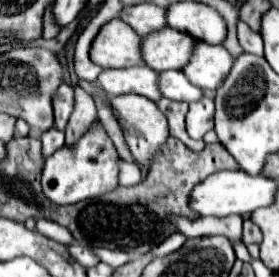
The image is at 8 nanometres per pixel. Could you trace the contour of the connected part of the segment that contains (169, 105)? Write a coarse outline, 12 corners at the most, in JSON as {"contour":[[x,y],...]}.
{"contour":[[168,98],[158,108],[168,118],[170,136],[182,140],[194,152],[204,148],[202,140],[192,140],[184,128],[186,102]]}

